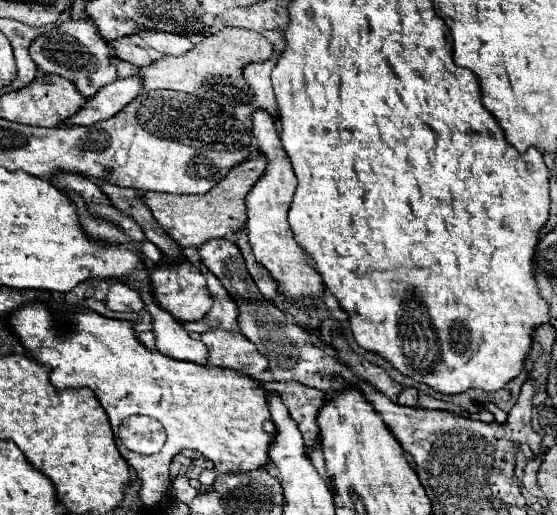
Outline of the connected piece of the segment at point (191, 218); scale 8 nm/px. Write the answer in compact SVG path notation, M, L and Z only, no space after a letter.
M259 155L257 159L249 159L235 169L229 171L229 175L215 185L205 195L165 195L165 193L143 193L143 201L153 211L153 217L157 223L181 245L181 247L199 247L207 243L209 239L217 237L233 237L237 231L245 229L247 221L247 207L245 197L249 189L263 177L267 167L265 155Z

